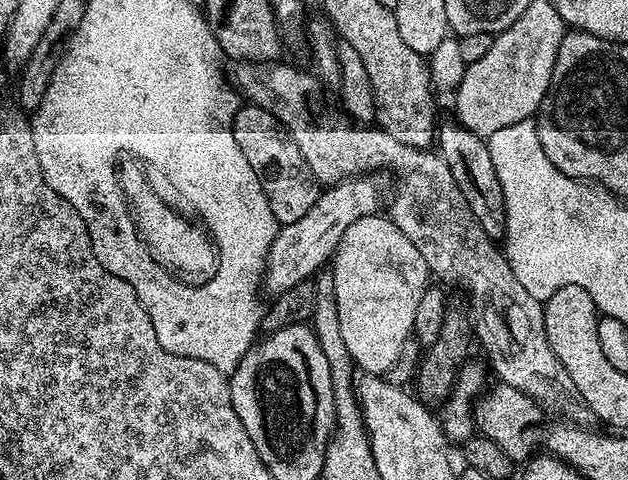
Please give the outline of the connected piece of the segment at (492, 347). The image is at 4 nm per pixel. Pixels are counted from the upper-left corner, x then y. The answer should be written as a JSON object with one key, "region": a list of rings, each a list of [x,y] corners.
{"region":[[[240,63],[240,64],[237,64],[235,66],[236,70],[234,70],[232,73],[232,77],[230,73],[231,84],[234,86],[235,90],[240,94],[241,98],[243,98],[245,102],[251,103],[253,105],[257,105],[258,107],[262,107],[266,111],[270,111],[270,115],[274,115],[274,119],[278,119],[278,123],[284,128],[284,130],[286,130],[286,132],[288,132],[288,134],[290,135],[290,139],[294,139],[294,143],[298,143],[298,151],[302,151],[302,159],[306,159],[306,167],[310,167],[310,171],[314,171],[314,179],[316,181],[319,181],[321,186],[327,187],[330,185],[339,185],[341,181],[349,180],[357,175],[372,175],[372,174],[375,174],[374,172],[375,169],[397,169],[398,172],[404,173],[404,178],[401,179],[400,186],[397,187],[396,194],[394,194],[392,197],[392,206],[390,206],[389,209],[386,209],[387,216],[391,217],[392,222],[394,222],[396,226],[398,227],[398,231],[402,231],[402,235],[406,235],[406,239],[410,239],[410,243],[414,243],[414,247],[418,247],[418,251],[422,255],[422,259],[426,259],[426,263],[428,264],[429,274],[431,274],[433,278],[441,277],[441,279],[445,281],[445,283],[443,282],[445,286],[461,285],[461,287],[464,288],[466,292],[468,292],[468,305],[466,304],[466,309],[472,319],[472,331],[473,331],[475,340],[477,342],[480,340],[481,347],[484,348],[486,352],[488,352],[489,362],[487,361],[487,364],[490,366],[490,369],[491,369],[490,364],[492,364],[493,371],[496,372],[498,376],[500,376],[497,378],[499,378],[499,380],[503,382],[503,384],[509,385],[510,387],[514,387],[515,389],[517,389],[518,391],[522,391],[526,395],[530,395],[530,399],[534,399],[536,401],[536,404],[543,407],[545,410],[551,411],[551,409],[553,409],[553,411],[556,412],[553,414],[559,415],[561,418],[571,421],[573,425],[587,426],[589,422],[593,420],[593,417],[594,417],[593,413],[590,407],[587,405],[587,403],[583,401],[583,397],[582,395],[579,394],[579,391],[574,385],[573,380],[570,379],[569,372],[566,371],[565,367],[563,367],[562,365],[561,360],[558,359],[558,356],[555,355],[553,348],[550,347],[550,340],[548,340],[547,338],[546,327],[544,326],[544,306],[542,302],[539,301],[538,299],[534,299],[534,295],[530,295],[530,291],[526,291],[526,287],[522,287],[522,283],[518,283],[518,275],[514,275],[514,271],[510,267],[510,263],[508,262],[508,258],[505,255],[504,251],[497,245],[497,242],[494,240],[494,238],[492,238],[490,235],[486,235],[486,231],[482,231],[482,223],[478,223],[478,219],[474,219],[474,215],[472,214],[472,212],[470,212],[470,207],[466,204],[466,195],[462,195],[462,190],[459,189],[458,183],[454,183],[454,175],[450,175],[450,167],[448,166],[448,164],[446,164],[443,157],[440,156],[439,152],[425,151],[423,149],[415,149],[414,147],[410,147],[406,143],[398,143],[398,139],[394,139],[394,135],[390,135],[384,129],[379,128],[379,127],[373,127],[371,124],[368,124],[368,123],[354,123],[352,118],[345,115],[343,112],[337,111],[337,113],[327,113],[328,105],[326,102],[324,102],[324,94],[326,93],[325,93],[325,90],[322,88],[320,81],[318,81],[311,72],[307,71],[307,73],[299,73],[299,71],[296,70],[295,67],[292,65],[280,65],[280,64],[281,63]]]}

